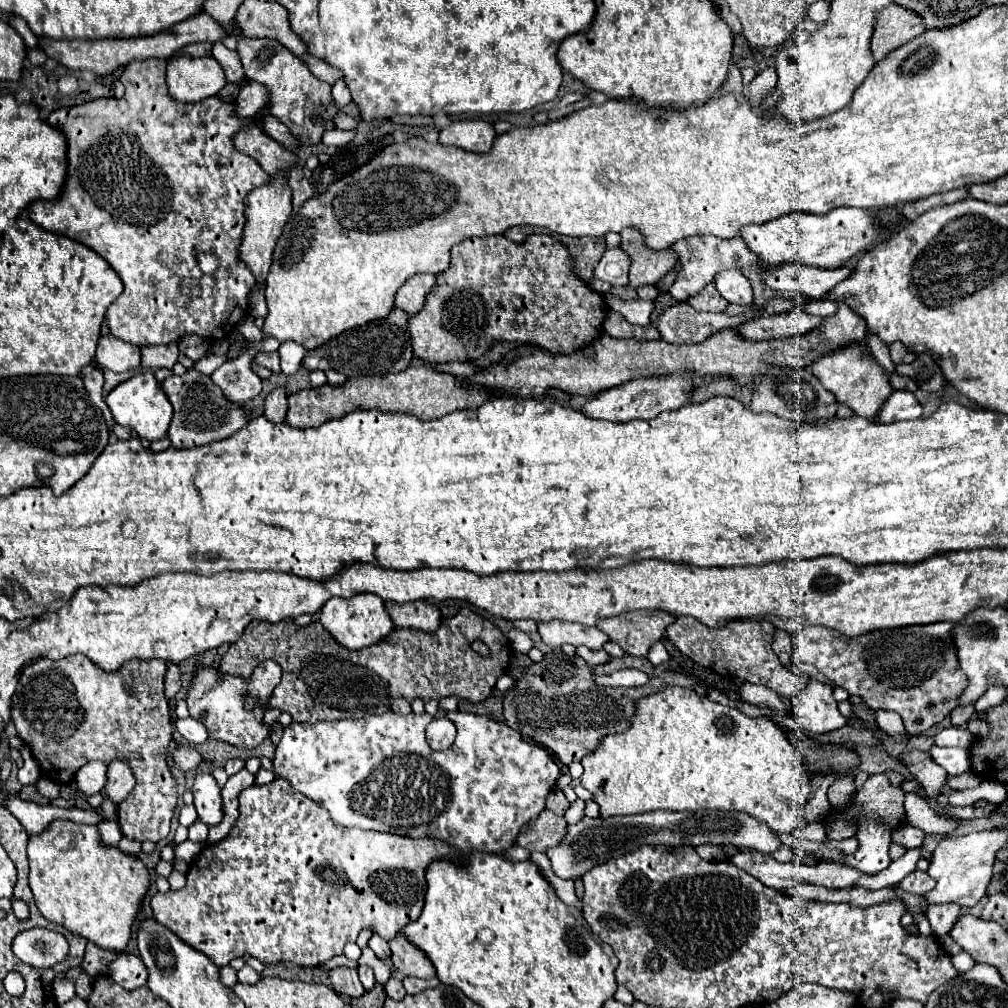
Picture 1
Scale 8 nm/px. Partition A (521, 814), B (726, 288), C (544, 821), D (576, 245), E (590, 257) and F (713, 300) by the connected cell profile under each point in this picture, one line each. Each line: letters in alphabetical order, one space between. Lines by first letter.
A
B
C
D E
F

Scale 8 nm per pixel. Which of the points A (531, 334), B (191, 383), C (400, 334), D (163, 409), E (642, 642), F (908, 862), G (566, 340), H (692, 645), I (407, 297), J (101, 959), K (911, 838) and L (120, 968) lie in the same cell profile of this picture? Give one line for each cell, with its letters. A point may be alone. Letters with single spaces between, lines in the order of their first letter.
A G
B
C
D
E
F
H
I
J
K
L

